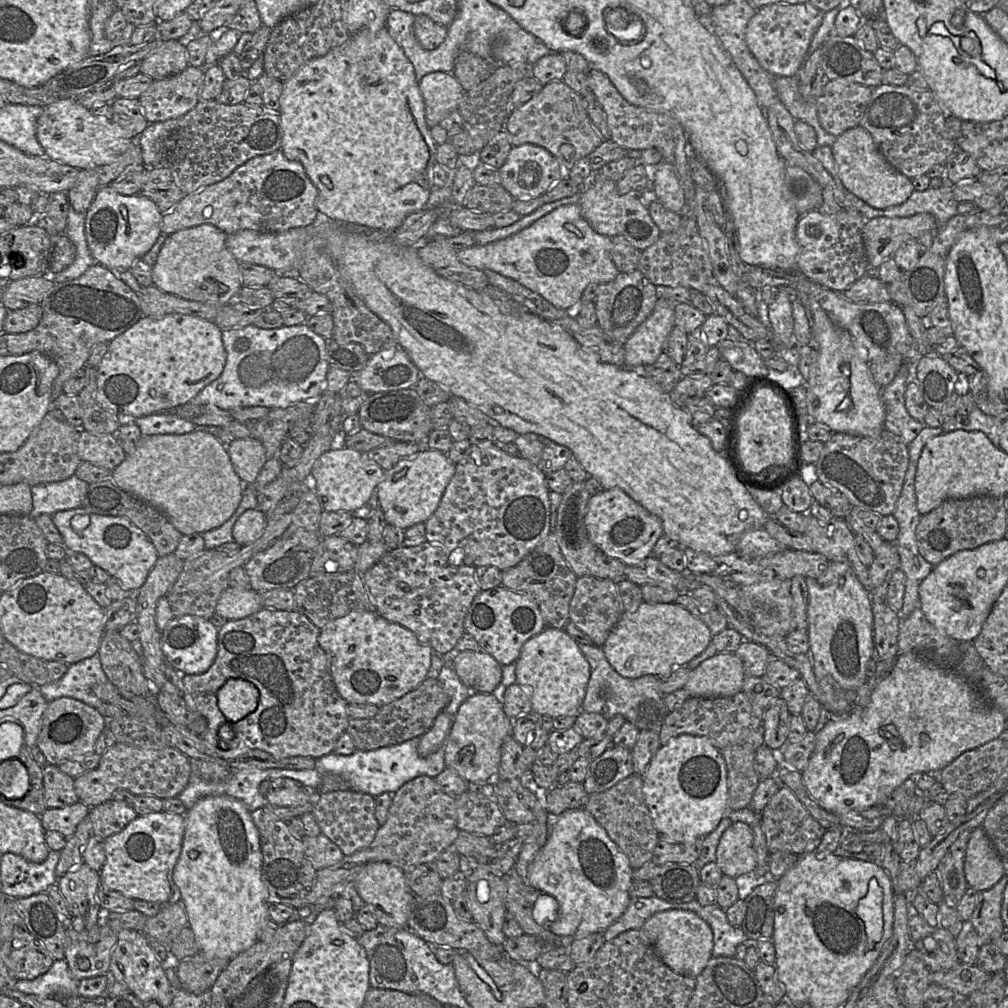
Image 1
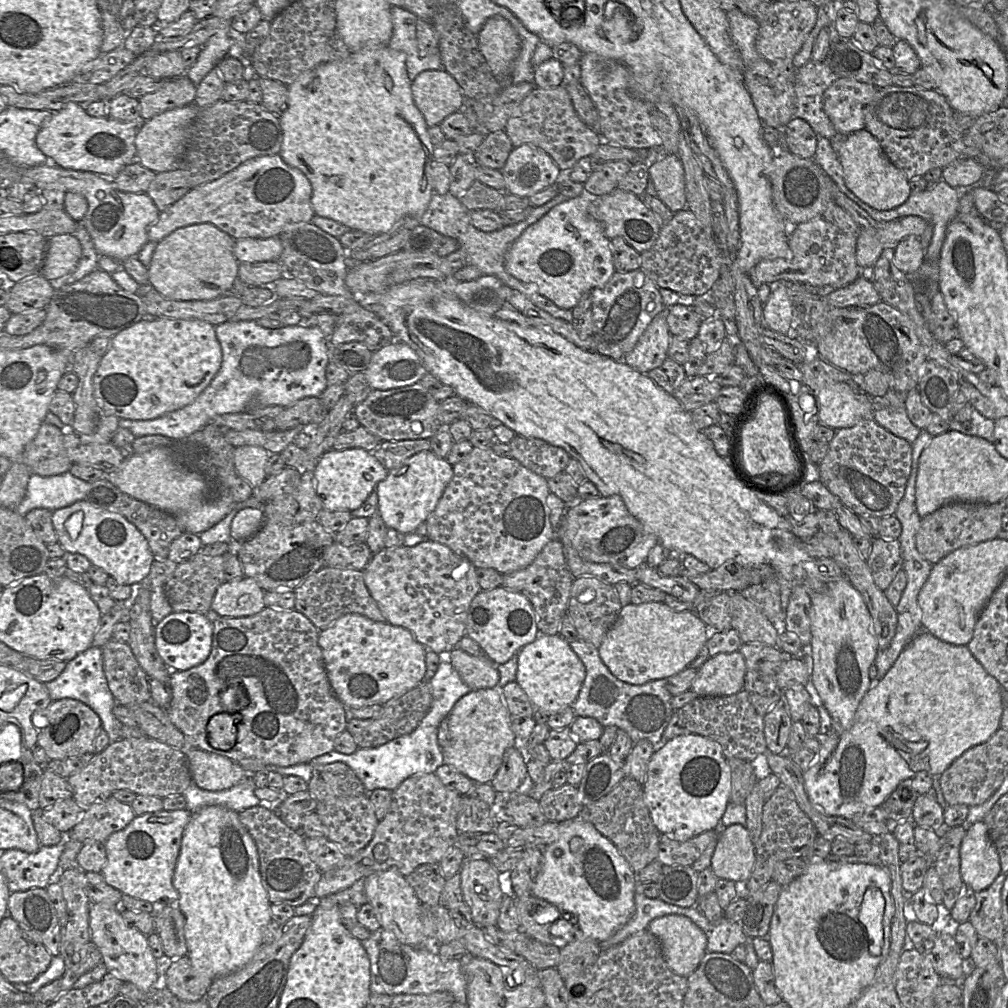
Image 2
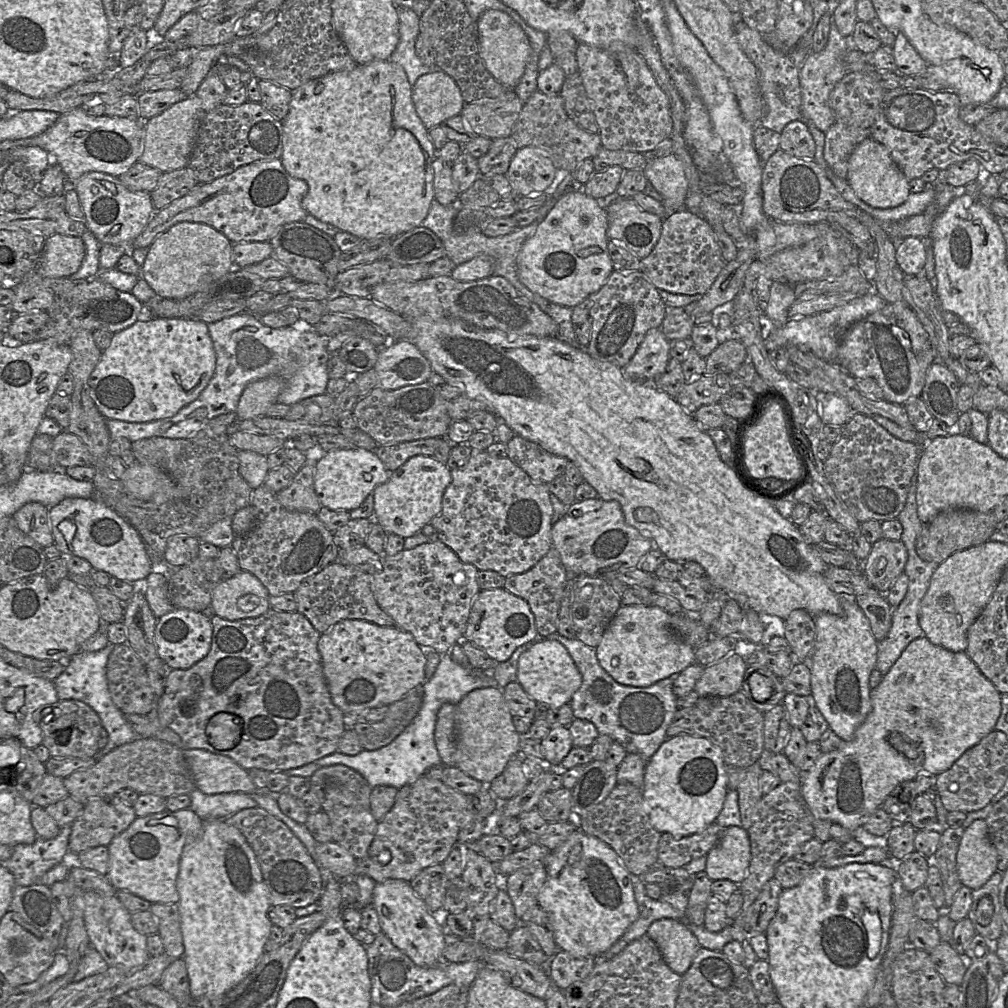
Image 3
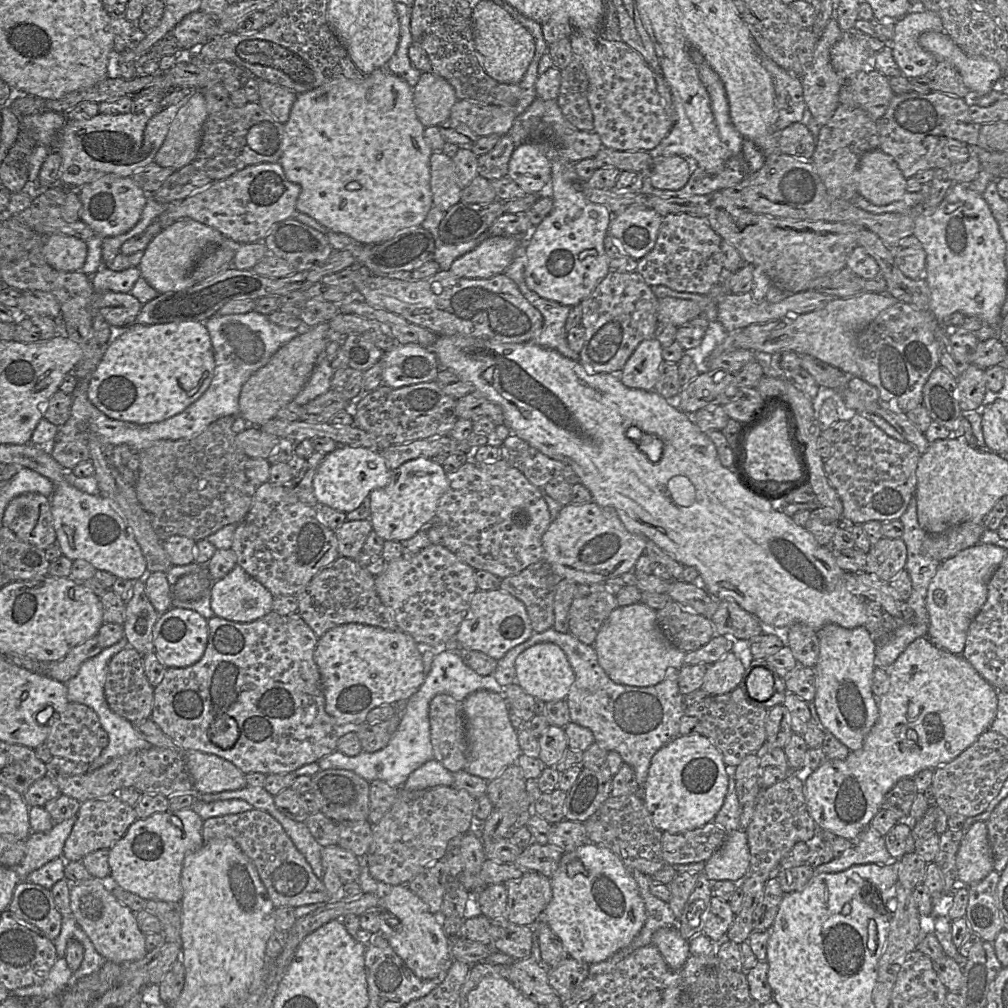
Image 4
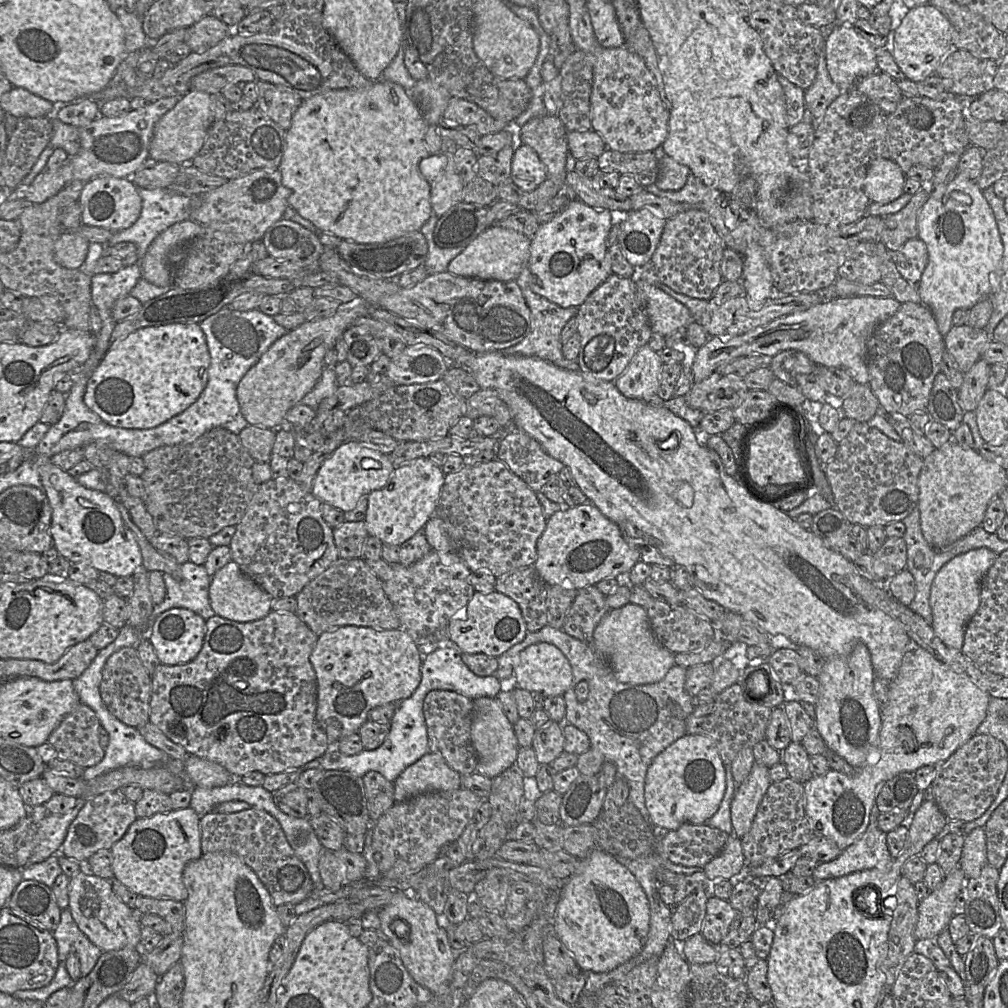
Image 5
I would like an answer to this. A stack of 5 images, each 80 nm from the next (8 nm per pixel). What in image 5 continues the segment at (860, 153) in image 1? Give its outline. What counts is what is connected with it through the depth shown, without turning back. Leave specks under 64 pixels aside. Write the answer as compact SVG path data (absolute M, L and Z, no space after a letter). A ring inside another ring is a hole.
M876 158L867 168L864 192L871 202L888 204L903 193L906 175L890 158Z

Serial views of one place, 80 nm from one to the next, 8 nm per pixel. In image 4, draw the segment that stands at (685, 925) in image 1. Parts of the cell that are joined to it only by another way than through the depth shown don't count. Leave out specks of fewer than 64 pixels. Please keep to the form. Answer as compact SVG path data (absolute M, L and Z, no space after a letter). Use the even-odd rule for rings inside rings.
M677 927L657 930L652 936L652 944L658 948L672 971L681 971L691 955L689 941L681 936Z

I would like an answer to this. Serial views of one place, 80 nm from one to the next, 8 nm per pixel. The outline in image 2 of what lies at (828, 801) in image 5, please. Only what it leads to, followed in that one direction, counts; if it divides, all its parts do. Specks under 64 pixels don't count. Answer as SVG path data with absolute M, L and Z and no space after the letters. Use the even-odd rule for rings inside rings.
M920 631L902 650L893 666L880 680L875 681L864 695L854 716L851 727L841 734L829 733L820 739L820 752L815 762L803 773L805 791L810 801L828 816L846 819L870 808L877 808L903 780L914 778L920 773L939 777L966 750L987 741L999 728L1004 708L1004 691L998 681L990 676L972 655L967 645L943 642L926 631Z

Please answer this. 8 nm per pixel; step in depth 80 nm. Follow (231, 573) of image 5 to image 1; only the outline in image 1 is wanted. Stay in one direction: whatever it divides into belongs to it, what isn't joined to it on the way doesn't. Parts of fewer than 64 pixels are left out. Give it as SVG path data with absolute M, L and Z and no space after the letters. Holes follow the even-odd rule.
M229 586L217 602L216 613L227 620L239 620L256 613L261 608L258 592L251 588Z

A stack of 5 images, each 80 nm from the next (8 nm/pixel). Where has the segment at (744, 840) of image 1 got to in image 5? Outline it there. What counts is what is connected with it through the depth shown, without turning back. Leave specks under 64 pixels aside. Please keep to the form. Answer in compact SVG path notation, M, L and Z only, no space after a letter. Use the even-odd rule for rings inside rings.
M730 835L723 850L703 867L703 871L710 881L730 879L738 874L745 866L741 839Z

